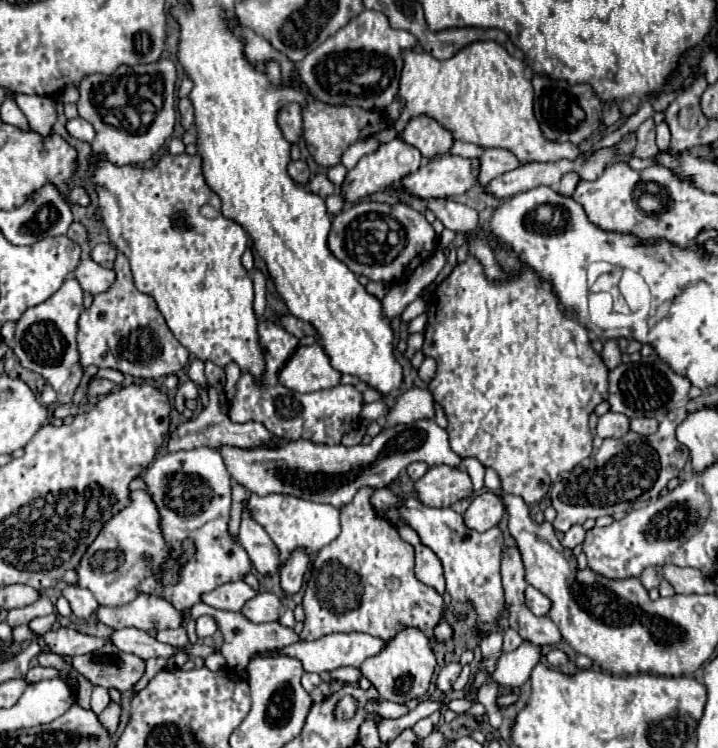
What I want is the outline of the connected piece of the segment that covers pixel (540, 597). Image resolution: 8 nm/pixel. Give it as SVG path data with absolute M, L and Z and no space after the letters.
M528 585L528 589L526 589L526 605L530 607L530 611L532 611L534 615L544 617L544 615L550 613L552 601L550 601L544 593L540 593L538 589L534 589L532 585Z

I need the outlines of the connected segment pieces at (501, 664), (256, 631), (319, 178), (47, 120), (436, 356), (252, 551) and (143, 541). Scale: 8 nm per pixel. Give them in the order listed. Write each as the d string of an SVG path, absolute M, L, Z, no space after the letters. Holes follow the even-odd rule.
M524 641L516 651L502 653L498 661L498 669L494 671L492 677L480 669L474 685L480 687L482 683L488 683L490 679L494 679L500 687L506 687L506 689L522 687L538 661L540 661L540 647Z
M198 603L190 609L190 615L184 615L184 621L182 625L188 623L188 619L196 619L200 615L212 615L218 623L218 629L222 631L224 635L224 643L222 643L222 649L220 653L224 655L226 663L230 669L234 669L236 673L242 673L250 661L252 655L260 653L260 651L270 651L270 649L276 649L276 647L288 647L292 643L298 641L294 629L288 629L288 627L282 627L280 623L252 623L250 619L246 619L242 613L232 613L232 611L222 611L222 609L214 609L206 603Z
M316 175L314 179L310 179L308 189L310 189L312 193L320 195L322 199L326 199L328 195L332 195L332 193L334 193L334 185L328 181L328 177L326 177L326 175Z
M16 95L16 103L26 115L30 127L40 133L48 135L52 129L52 123L56 121L54 111L54 99L52 97L38 97L38 95Z
M468 257L464 263L456 265L454 271L450 273L450 277L446 277L434 289L432 301L436 301L434 303L436 315L428 315L428 335L424 333L422 351L424 351L426 357L432 357L438 365L436 377L430 381L428 389L432 391L434 399L438 401L438 405L444 409L444 413L448 417L446 431L450 435L450 445L452 445L454 453L458 453L462 459L474 457L484 467L492 467L502 479L502 491L504 493L520 495L526 501L526 505L536 505L548 493L550 485L560 479L562 471L574 469L582 459L590 457L590 453L592 453L592 433L590 433L590 427L588 427L588 417L596 409L596 405L600 405L602 401L608 399L608 367L604 365L600 355L596 355L596 351L590 347L588 329L562 313L560 303L554 297L550 285L546 281L542 281L530 269L524 269L524 273L518 279L512 279L512 281L506 281L506 283L490 283L484 277L482 265L474 257Z
M244 503L244 513L242 513L242 523L240 523L240 543L244 539L244 549L254 565L254 569L262 577L272 577L280 571L280 553L274 541L266 535L266 531L250 519Z
M132 491L128 507L124 507L110 521L106 521L98 537L86 549L80 565L76 567L78 585L90 589L100 605L124 605L138 595L136 585L154 573L166 551L168 545L160 531L160 515L156 513L156 505L152 505L152 499L146 491ZM144 553L150 553L150 563L142 559Z

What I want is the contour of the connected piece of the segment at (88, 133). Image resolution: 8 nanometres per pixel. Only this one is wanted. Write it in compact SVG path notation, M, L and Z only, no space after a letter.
M82 117L70 119L70 121L66 123L66 129L68 129L68 133L70 133L74 139L88 141L88 143L94 139L94 127L92 127L88 121L84 121Z

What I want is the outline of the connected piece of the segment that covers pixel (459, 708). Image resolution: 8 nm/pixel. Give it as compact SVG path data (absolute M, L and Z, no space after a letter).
M462 697L462 699L452 699L452 701L448 701L446 705L448 705L448 709L452 709L454 713L466 713L474 703L476 703L474 699Z

